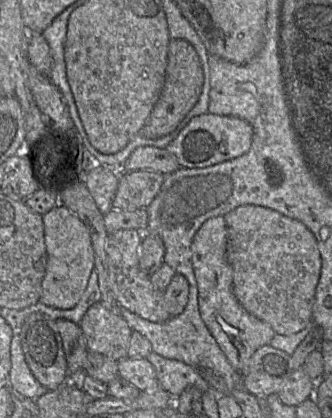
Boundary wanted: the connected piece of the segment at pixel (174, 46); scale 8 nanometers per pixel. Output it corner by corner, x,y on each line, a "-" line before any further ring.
170,39
167,59
164,86
150,116
140,130
140,134
148,139
158,139
173,132
195,106
202,91
202,65
196,51
187,41

